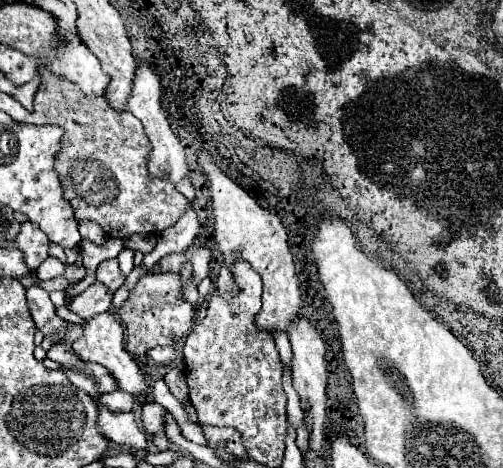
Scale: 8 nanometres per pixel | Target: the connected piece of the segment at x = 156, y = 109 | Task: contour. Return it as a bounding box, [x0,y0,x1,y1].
[128,60,188,184]

